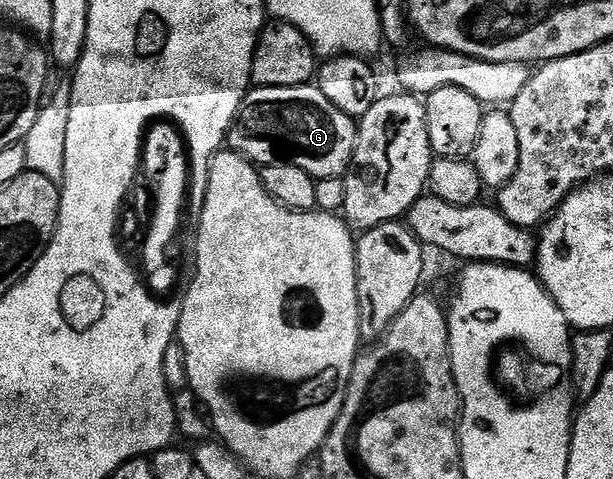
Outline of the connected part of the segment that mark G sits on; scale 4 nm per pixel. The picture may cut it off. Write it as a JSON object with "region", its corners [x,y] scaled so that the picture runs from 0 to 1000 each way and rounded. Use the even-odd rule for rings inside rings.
{"region":[[[511,173],[462,184],[409,182],[382,253],[372,301],[416,347],[475,342],[512,370],[514,378],[563,370],[584,294],[579,244],[561,238]]]}

